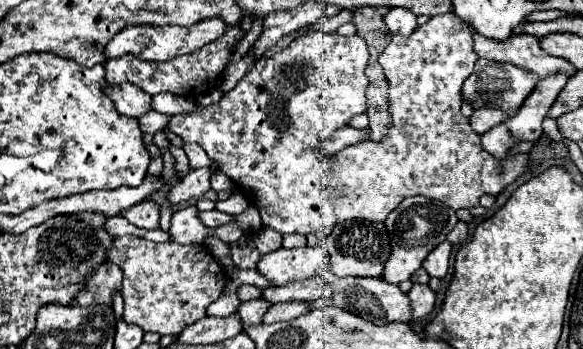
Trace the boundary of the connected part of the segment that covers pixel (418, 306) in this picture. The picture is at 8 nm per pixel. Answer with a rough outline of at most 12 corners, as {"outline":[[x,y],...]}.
{"outline":[[412,285],[414,319],[434,309],[436,295],[428,285]]}

